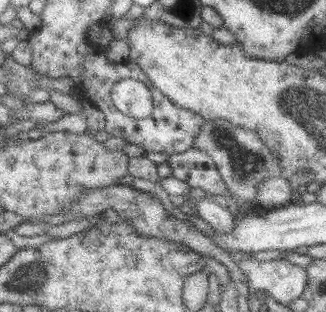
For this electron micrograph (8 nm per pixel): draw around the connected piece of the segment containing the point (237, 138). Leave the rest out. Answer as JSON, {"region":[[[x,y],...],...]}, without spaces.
{"region":[[[225,119],[204,120],[192,147],[203,150],[214,162],[229,195],[221,199],[229,213],[237,213],[237,203],[251,203],[256,197],[256,186],[262,180],[281,175],[278,156],[252,131],[235,126]]]}

